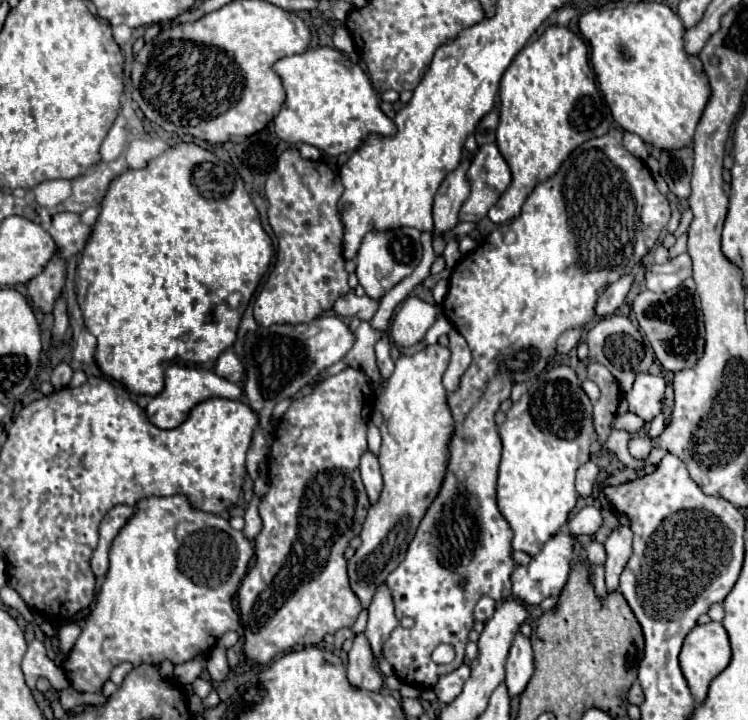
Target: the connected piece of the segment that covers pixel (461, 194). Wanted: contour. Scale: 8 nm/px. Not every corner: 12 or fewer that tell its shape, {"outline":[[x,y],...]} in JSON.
{"outline":[[466,164],[446,174],[434,198],[434,236],[452,230],[468,198]]}

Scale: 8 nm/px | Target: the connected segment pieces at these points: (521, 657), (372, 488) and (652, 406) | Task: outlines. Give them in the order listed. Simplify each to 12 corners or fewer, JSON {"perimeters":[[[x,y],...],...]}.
{"perimeters":[[[516,632],[506,664],[510,696],[526,688],[534,672],[530,638]],[[366,450],[360,458],[360,474],[370,502],[382,490],[378,456]],[[638,374],[626,394],[630,412],[652,422],[662,412],[666,382]]]}

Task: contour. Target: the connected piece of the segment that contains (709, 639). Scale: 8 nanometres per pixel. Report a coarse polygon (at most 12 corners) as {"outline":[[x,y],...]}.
{"outline":[[720,622],[696,626],[680,652],[696,704],[730,664]]}

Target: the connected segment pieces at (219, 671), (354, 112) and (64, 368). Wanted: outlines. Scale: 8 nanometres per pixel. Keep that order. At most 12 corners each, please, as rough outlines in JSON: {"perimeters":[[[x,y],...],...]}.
{"perimeters":[[[226,648],[210,652],[206,668],[212,680],[226,680],[230,666]],[[336,48],[274,70],[280,140],[328,156],[396,134],[370,78]],[[60,364],[52,370],[50,382],[54,390],[70,384],[72,368]]]}

